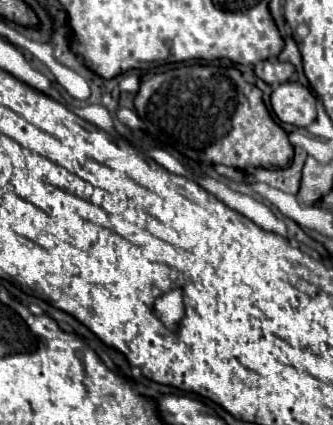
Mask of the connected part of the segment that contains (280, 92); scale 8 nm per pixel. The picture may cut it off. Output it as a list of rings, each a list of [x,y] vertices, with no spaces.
[[[299,82],[279,84],[271,94],[271,108],[281,122],[309,126],[317,118],[317,98]]]

